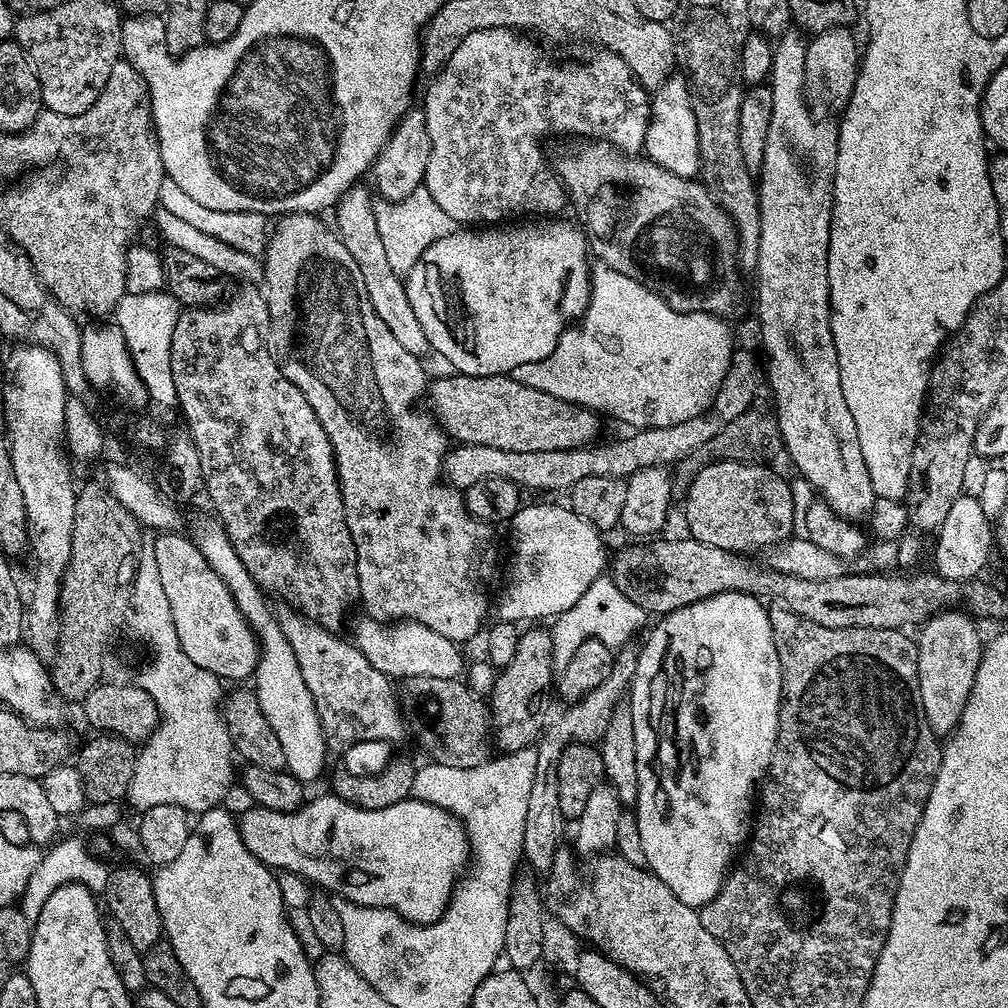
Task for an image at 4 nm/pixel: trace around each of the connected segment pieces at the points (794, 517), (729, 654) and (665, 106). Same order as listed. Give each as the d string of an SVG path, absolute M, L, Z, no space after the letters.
M720 461L687 481L688 493L684 496L684 520L688 523L687 535L698 542L739 554L748 554L751 548L775 546L793 535L792 527L798 524L798 508L792 497L792 488L771 467L763 464L743 464L741 461Z
M722 592L705 600L682 606L668 615L661 615L655 622L656 629L648 636L644 649L639 649L636 672L630 685L630 707L634 718L634 746L638 756L638 798L634 805L638 834L642 834L642 850L646 853L646 865L686 906L701 909L711 902L724 885L730 865L745 847L754 827L751 819L744 820L744 812L751 813L758 789L768 775L772 755L776 749L776 735L780 729L780 698L782 696L782 670L778 662L778 650L774 646L774 634L770 630L768 609L757 597L744 592Z
M673 74L655 89L650 100L650 119L642 152L647 159L675 176L692 178L699 173L698 122L694 122L692 98L683 75Z

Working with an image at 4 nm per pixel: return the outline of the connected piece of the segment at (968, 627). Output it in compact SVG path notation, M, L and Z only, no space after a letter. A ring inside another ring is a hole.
M943 610L937 612L929 620L923 621L919 629L920 636L916 640L918 650L918 686L920 687L920 706L925 725L933 728L938 735L947 737L955 732L960 725L962 710L972 693L972 687L976 681L976 671L980 665L980 654L982 651L982 639L980 632L976 629L977 621L964 610Z

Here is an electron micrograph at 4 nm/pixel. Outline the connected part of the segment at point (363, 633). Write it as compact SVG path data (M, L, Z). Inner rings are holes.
M362 616L354 628L354 643L375 669L382 670L389 678L398 680L410 677L432 677L454 680L463 675L466 667L455 641L430 630L416 621L380 621Z

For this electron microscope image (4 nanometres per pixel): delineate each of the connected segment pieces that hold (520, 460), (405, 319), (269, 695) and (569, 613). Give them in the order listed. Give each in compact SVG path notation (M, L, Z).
M738 348L732 353L728 372L723 376L722 386L712 406L704 414L690 418L687 422L680 422L676 426L637 429L630 433L632 435L618 440L570 450L508 451L477 444L458 444L451 447L444 456L442 474L445 481L458 490L467 490L474 482L486 477L502 477L519 485L521 489L546 492L570 490L582 478L618 477L626 480L638 470L676 464L716 436L727 423L753 407L763 380L761 363L759 366L750 351Z
M355 186L346 193L335 205L336 224L340 240L354 254L354 262L358 262L358 270L362 270L362 282L366 282L366 294L370 294L370 306L378 310L378 318L386 322L390 334L398 338L401 346L406 346L410 354L421 358L427 357L430 345L426 334L422 330L422 322L414 315L414 306L410 306L410 298L404 289L405 281L401 273L396 272L390 266L386 258L385 247L379 238L378 226L374 206L372 208L372 196L362 186Z
M211 519L197 522L194 541L211 569L229 588L238 610L248 620L259 641L259 660L254 675L256 682L254 691L258 698L258 706L262 706L262 714L266 714L266 722L270 722L270 730L278 734L282 754L286 754L284 768L291 776L302 782L316 780L324 768L324 759L330 755L330 749L327 740L324 739L322 722L316 713L314 698L310 690L306 690L302 670L298 670L298 658L294 658L294 650L290 650L286 636L282 634L273 607L268 606L269 597L264 589L253 579L250 570L242 566L242 558L238 558L238 550L234 550L219 519Z
M600 575L566 610L562 615L555 617L551 621L550 631L552 634L552 654L556 658L567 658L582 646L582 642L587 640L601 640L607 648L619 650L631 645L632 635L644 624L646 613L637 603L632 602L626 594L622 594L618 586L607 575Z

